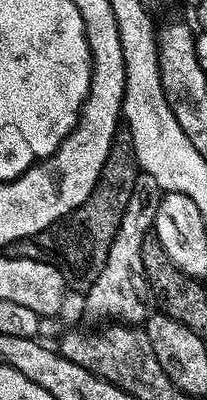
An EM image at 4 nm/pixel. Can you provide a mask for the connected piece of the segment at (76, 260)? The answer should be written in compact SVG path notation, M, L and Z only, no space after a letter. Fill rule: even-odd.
M127 131L120 132L115 138L115 146L109 151L109 159L105 159L105 171L101 171L101 179L97 179L97 187L93 187L93 195L77 211L73 211L63 221L58 221L53 227L34 238L33 244L22 246L21 253L24 258L31 259L37 254L38 260L49 265L56 265L66 276L68 286L72 290L80 289L80 294L86 295L97 283L101 271L105 271L105 263L109 263L109 251L113 251L113 243L117 239L117 231L121 231L121 219L125 219L125 211L129 207L129 199L133 199L133 187L141 180L141 170L134 143Z

